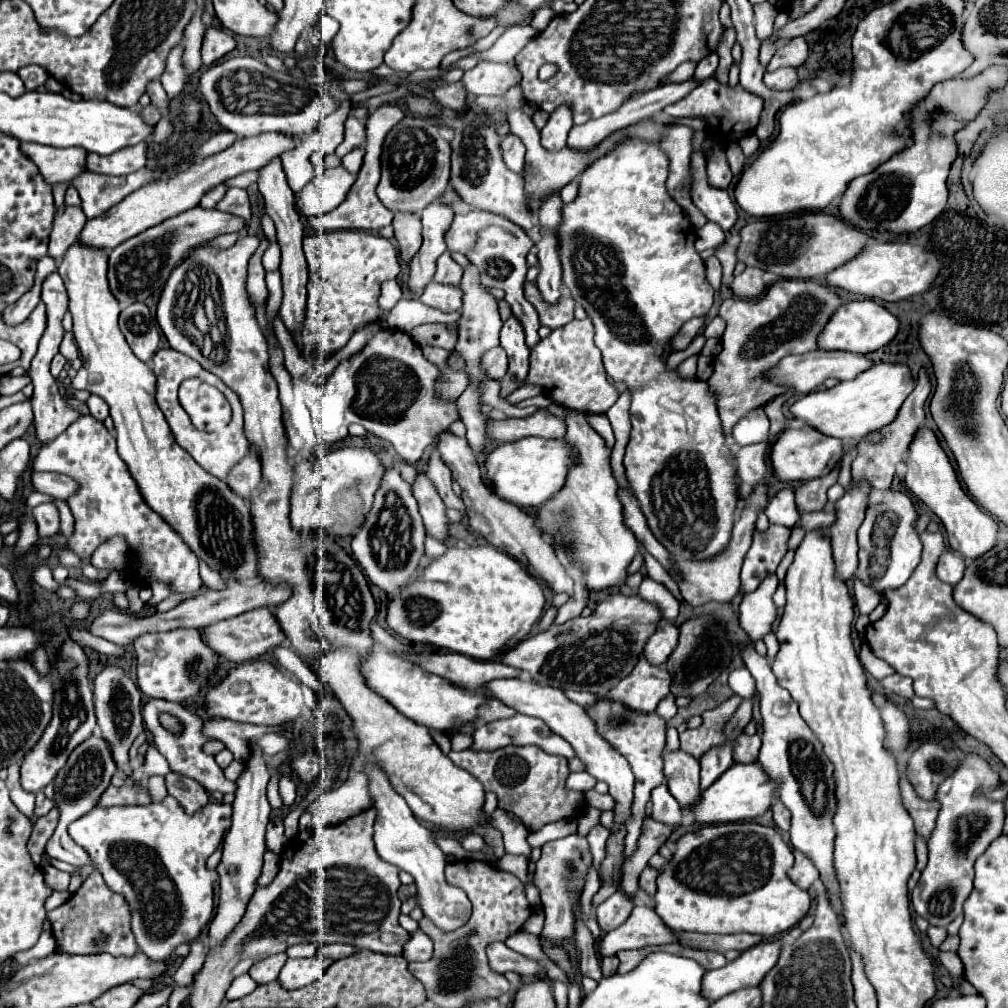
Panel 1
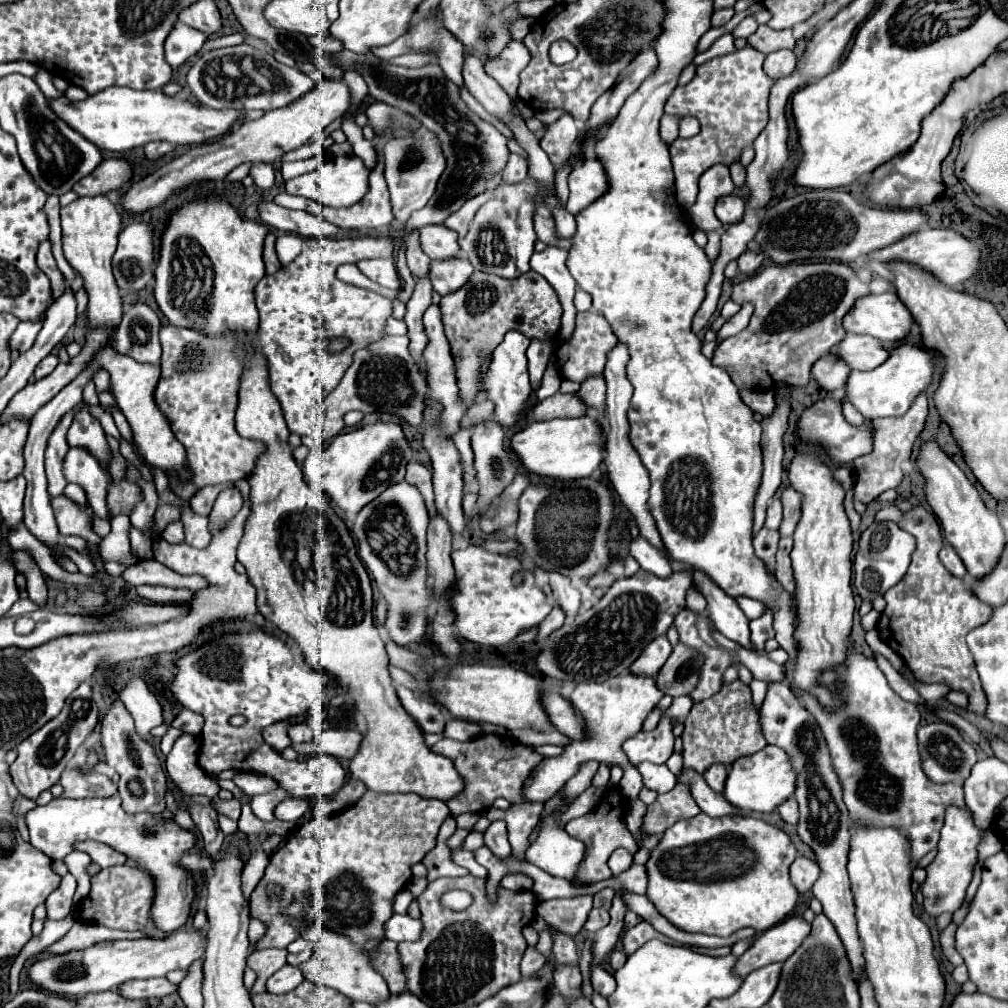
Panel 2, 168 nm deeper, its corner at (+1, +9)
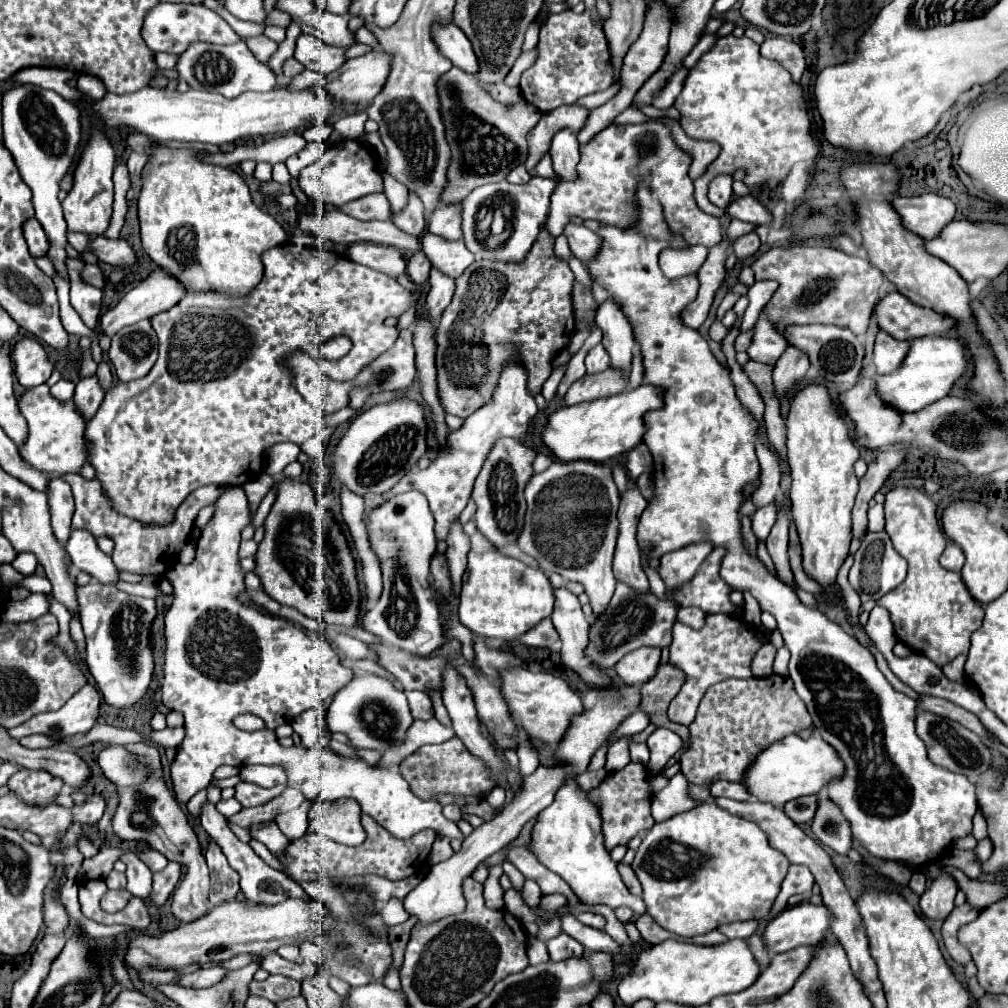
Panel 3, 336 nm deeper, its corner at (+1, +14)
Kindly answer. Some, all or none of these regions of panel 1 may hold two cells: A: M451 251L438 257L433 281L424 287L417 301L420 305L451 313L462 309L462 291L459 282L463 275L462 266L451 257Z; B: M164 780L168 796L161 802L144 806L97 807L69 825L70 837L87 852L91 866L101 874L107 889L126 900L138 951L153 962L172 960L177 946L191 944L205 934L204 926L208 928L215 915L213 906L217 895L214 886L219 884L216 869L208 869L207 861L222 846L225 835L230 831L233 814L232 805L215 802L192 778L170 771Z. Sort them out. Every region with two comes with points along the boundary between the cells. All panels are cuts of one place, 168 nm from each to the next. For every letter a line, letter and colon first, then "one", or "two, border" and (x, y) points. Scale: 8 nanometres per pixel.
A: two, border (432, 281), (445, 284), (458, 286)
B: two, border (168, 796), (172, 796), (188, 813), (193, 813), (210, 799)

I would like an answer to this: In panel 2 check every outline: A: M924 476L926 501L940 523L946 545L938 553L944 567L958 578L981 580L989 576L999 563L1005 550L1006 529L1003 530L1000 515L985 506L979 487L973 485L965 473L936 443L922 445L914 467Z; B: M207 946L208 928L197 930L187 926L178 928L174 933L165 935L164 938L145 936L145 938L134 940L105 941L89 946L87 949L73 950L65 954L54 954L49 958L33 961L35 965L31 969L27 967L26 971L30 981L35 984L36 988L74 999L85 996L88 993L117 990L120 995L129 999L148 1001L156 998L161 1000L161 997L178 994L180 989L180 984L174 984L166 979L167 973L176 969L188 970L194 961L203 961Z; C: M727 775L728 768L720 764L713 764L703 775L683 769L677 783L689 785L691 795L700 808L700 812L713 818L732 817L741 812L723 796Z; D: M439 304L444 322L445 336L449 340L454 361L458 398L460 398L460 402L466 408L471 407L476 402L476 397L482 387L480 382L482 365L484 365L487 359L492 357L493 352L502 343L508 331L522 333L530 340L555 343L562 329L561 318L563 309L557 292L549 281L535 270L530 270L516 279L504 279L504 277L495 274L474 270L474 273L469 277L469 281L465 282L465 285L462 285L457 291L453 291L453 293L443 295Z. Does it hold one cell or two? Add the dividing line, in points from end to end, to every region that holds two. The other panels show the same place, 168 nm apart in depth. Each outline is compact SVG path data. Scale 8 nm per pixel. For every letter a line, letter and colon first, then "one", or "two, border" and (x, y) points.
A: two, border (946, 544), (949, 544), (959, 557), (968, 576)
B: two, border (165, 977), (128, 980), (117, 989)
C: two, border (703, 775), (705, 782), (715, 792), (722, 794)
D: one

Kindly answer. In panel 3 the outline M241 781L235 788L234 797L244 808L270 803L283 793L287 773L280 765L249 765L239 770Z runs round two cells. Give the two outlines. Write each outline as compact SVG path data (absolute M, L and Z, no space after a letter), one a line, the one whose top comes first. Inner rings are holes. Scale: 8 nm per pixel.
M249 765L240 768L239 776L241 781L263 788L273 788L287 782L287 773L280 765Z
M239 782L235 787L234 797L244 808L260 806L270 803L272 798L276 798L283 793L285 785L280 784L273 788L263 788L250 782Z

